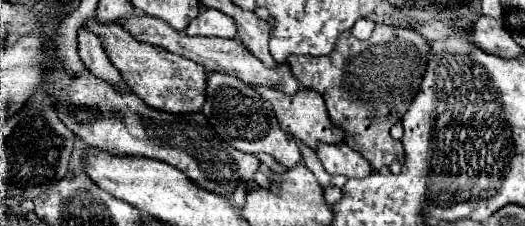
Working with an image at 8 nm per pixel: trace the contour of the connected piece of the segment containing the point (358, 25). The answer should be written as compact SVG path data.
M358 19L352 27L352 33L358 39L368 39L372 35L372 31L374 31L374 21L370 21L370 19Z

